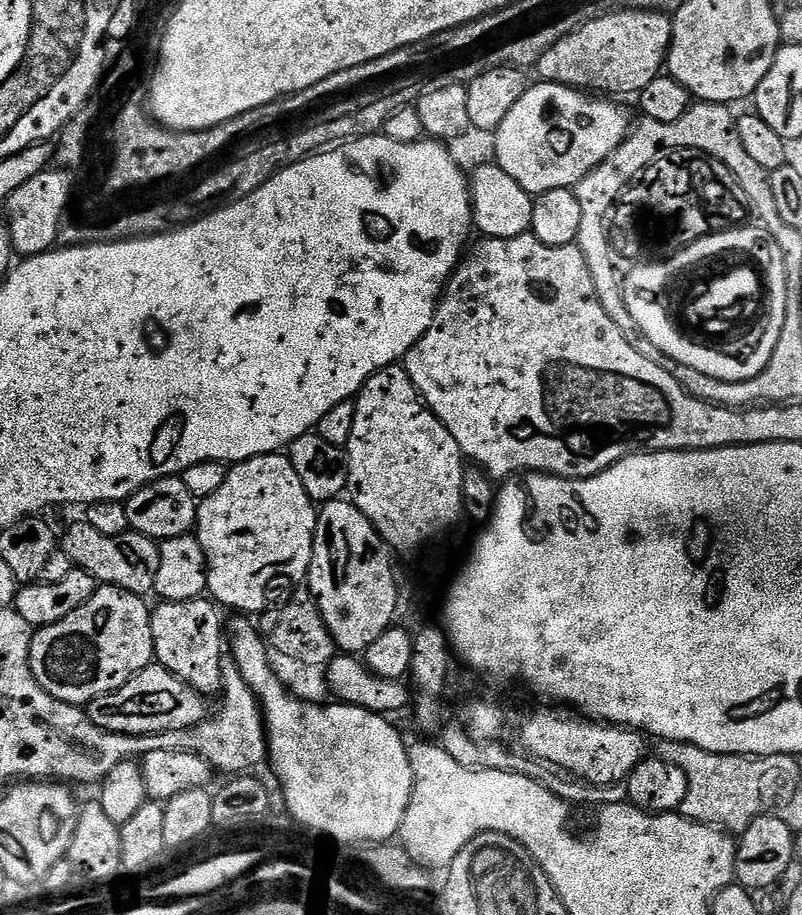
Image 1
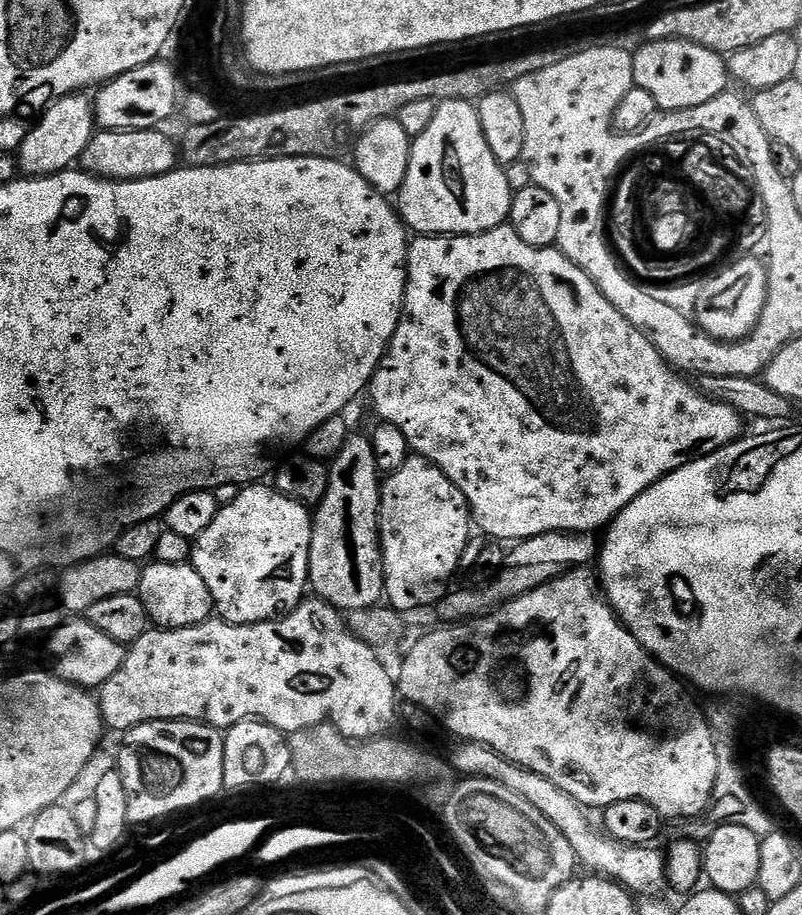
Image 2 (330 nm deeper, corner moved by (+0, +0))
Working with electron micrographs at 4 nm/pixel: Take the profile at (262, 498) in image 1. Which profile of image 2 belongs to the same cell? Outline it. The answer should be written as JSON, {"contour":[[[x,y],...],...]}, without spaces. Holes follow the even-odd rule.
{"contour":[[[253,482],[247,486],[241,487],[238,498],[234,498],[234,502],[223,505],[220,512],[214,518],[214,522],[210,522],[210,526],[206,526],[206,530],[202,530],[202,534],[197,538],[192,546],[192,558],[190,563],[194,566],[194,570],[198,570],[198,574],[202,574],[202,582],[206,582],[206,586],[210,590],[210,598],[215,615],[219,619],[224,620],[228,624],[261,624],[267,620],[274,620],[285,616],[287,612],[292,612],[305,599],[308,583],[308,567],[310,566],[310,542],[312,541],[312,521],[313,513],[309,511],[305,505],[299,504],[296,500],[286,498],[286,494],[277,492],[275,487],[269,486],[264,482]]]}

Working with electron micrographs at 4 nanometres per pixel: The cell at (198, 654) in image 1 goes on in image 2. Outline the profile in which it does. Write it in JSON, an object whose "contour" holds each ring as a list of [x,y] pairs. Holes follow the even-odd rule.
{"contour":[[[156,560],[145,563],[140,570],[138,595],[140,601],[146,606],[149,621],[158,628],[182,630],[205,624],[214,616],[210,590],[206,582],[202,582],[202,574],[198,574],[198,570],[194,570],[190,562],[175,564]]]}

